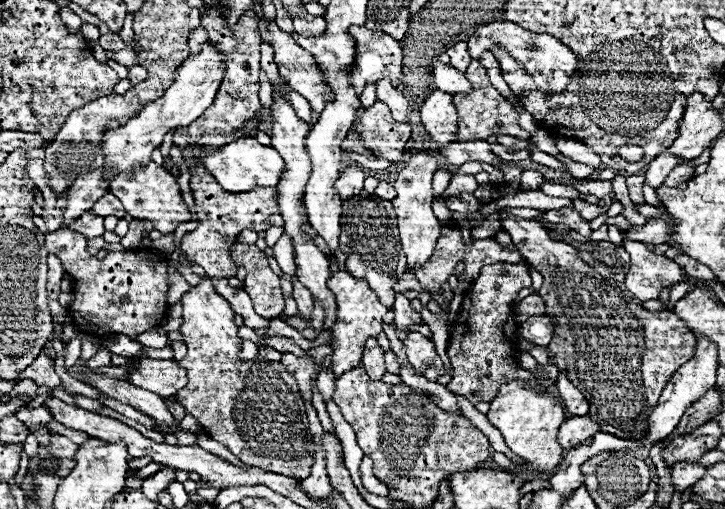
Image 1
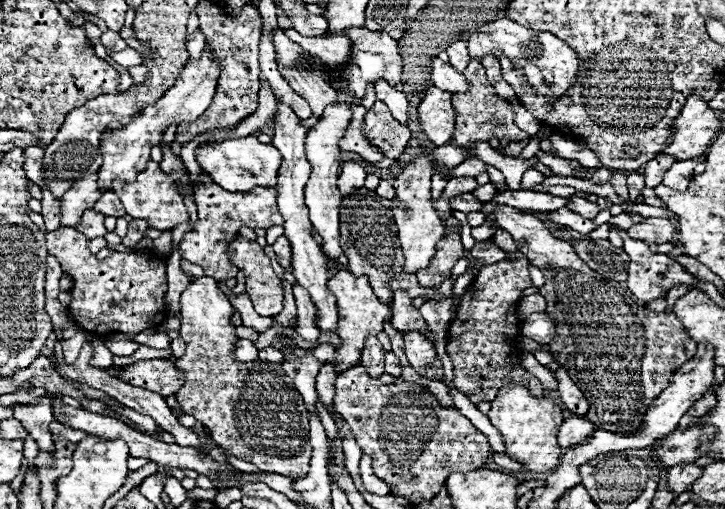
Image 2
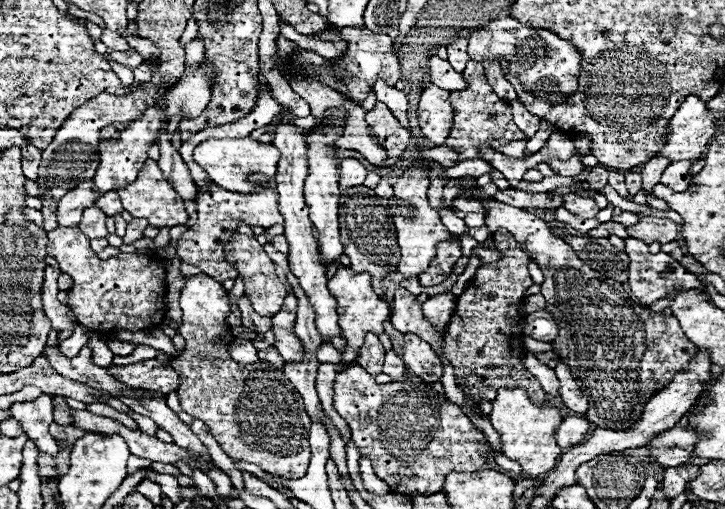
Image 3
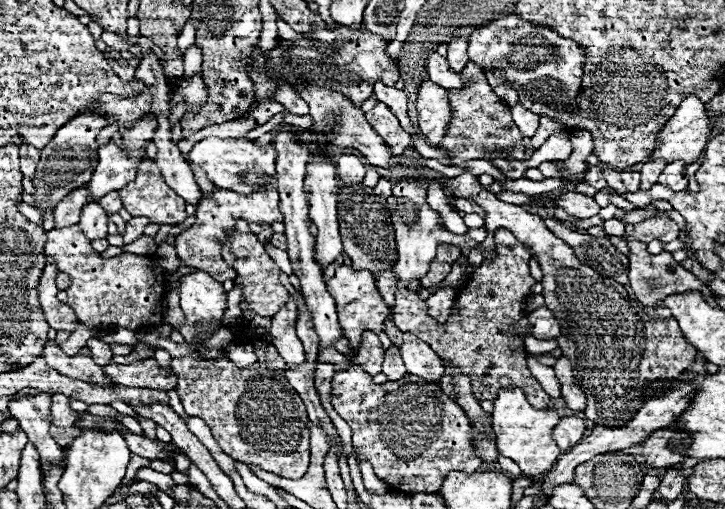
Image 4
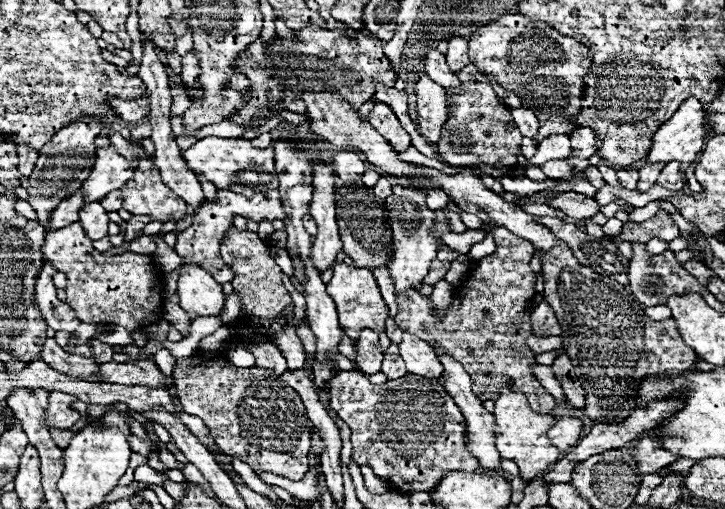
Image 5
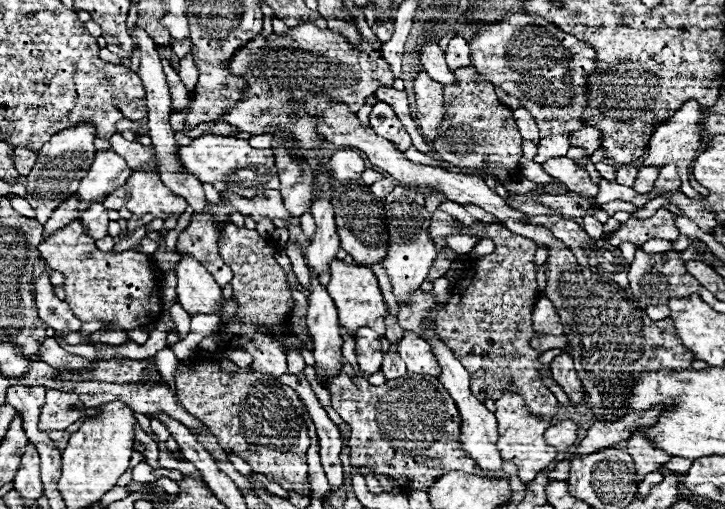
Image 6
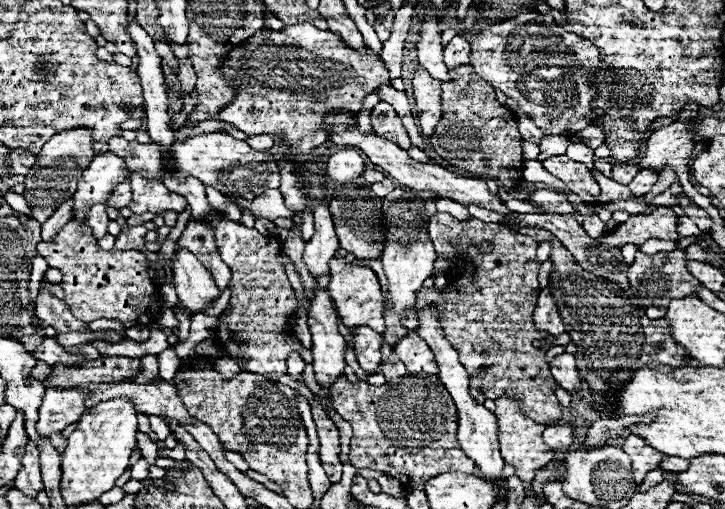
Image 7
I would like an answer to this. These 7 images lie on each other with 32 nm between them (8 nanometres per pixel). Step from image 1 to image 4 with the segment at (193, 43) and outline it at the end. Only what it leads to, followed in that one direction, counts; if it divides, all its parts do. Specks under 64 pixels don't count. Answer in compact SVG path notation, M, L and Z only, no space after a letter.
M192 44L186 52L184 52L184 76L182 78L190 78L196 72L200 72L200 64L202 64L202 56L200 56L200 48L196 44Z

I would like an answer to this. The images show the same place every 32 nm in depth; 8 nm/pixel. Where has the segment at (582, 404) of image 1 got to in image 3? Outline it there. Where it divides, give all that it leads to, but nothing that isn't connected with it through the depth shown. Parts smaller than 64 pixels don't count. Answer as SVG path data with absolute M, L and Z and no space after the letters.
M560 360L554 370L556 370L556 376L558 376L558 380L560 380L560 396L562 396L562 400L566 402L566 406L568 406L570 410L578 412L578 414L584 414L586 408L588 408L588 400L586 400L586 396L582 394L582 390L578 388L576 380L572 378L570 366L568 366L564 360Z

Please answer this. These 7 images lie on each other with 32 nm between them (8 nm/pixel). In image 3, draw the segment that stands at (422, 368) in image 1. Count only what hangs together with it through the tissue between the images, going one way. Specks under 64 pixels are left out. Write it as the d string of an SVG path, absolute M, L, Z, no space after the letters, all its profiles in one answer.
M412 332L404 334L404 362L408 370L426 382L438 382L442 378L444 366L440 356L430 348L428 342L420 340Z

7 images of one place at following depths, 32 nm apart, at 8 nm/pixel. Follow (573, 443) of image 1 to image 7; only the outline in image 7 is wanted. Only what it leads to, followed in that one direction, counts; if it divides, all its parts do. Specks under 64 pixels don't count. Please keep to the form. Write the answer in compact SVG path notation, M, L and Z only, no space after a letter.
M556 424L556 426L548 426L542 432L542 440L544 444L548 444L554 450L564 450L572 444L574 440L574 426L572 424Z

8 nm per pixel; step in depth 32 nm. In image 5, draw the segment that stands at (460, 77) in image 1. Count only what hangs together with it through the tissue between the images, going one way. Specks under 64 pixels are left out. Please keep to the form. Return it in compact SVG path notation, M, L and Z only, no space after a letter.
M426 48L424 66L426 66L428 76L432 80L436 80L436 84L440 84L444 88L460 84L460 80L456 80L456 76L450 72L450 68L448 68L448 64L444 60L444 54L440 54L438 48Z

